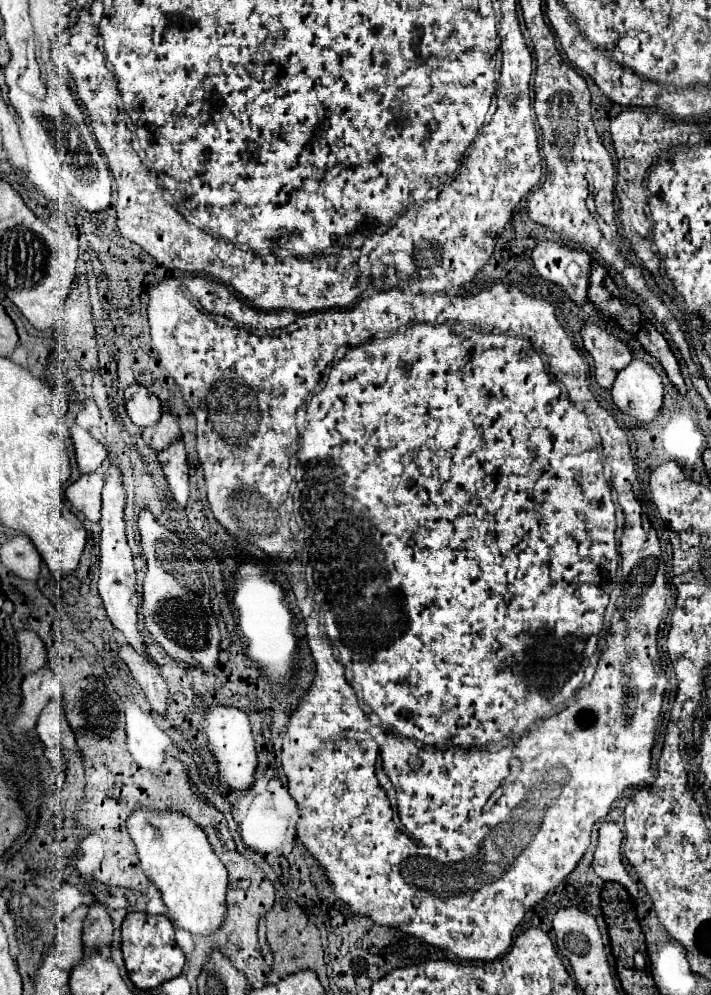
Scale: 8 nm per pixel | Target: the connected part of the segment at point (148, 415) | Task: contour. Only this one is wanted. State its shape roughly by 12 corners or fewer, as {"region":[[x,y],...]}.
{"region":[[128,386],[126,412],[138,428],[160,422],[162,404],[144,386]]}

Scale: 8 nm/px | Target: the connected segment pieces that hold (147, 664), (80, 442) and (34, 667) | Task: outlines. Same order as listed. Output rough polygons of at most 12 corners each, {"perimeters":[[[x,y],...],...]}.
{"perimeters":[[[130,644],[120,658],[144,690],[152,710],[164,712],[166,682],[158,666]],[[80,426],[70,436],[80,472],[100,470],[108,448]],[[20,630],[22,678],[48,666],[46,646],[34,632]]]}

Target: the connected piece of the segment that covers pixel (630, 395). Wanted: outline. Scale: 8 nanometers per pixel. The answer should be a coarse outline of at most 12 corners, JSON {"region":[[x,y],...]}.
{"region":[[640,358],[612,384],[616,406],[650,422],[662,408],[660,374]]}

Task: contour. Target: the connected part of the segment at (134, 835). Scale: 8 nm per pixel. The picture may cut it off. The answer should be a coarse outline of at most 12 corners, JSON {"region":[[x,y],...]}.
{"region":[[176,810],[126,820],[174,922],[210,934],[228,872]]}

